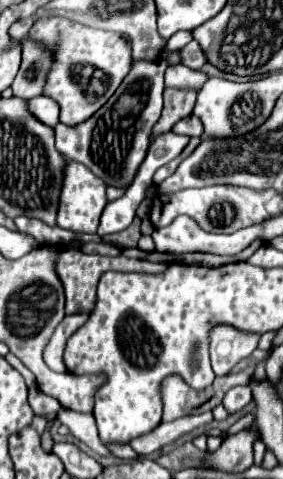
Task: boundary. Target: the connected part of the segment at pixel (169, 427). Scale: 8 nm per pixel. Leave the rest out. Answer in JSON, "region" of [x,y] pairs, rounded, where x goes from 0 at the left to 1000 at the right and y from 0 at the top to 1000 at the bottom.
{"region":[[[721,860],[700,868],[650,868],[636,877],[615,877],[601,885],[565,885],[544,902],[523,902],[523,910],[502,910],[502,952],[523,952],[551,939],[565,939],[572,931],[629,919],[643,906],[678,902],[686,894],[714,889],[714,885],[742,885],[749,881],[749,864]]]}

